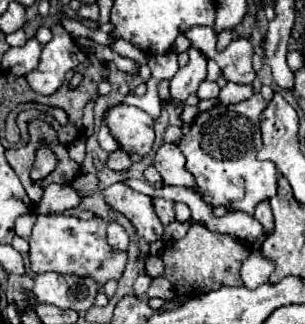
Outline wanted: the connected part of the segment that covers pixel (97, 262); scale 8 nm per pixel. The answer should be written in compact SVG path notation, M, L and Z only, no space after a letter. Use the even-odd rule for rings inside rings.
M38 215L38 221L32 229L32 239L28 239L32 251L30 271L34 275L46 271L76 273L80 277L92 275L100 283L100 289L108 279L120 279L126 265L108 265L112 259L112 249L106 241L106 227L108 221L100 217L82 221L72 215Z

